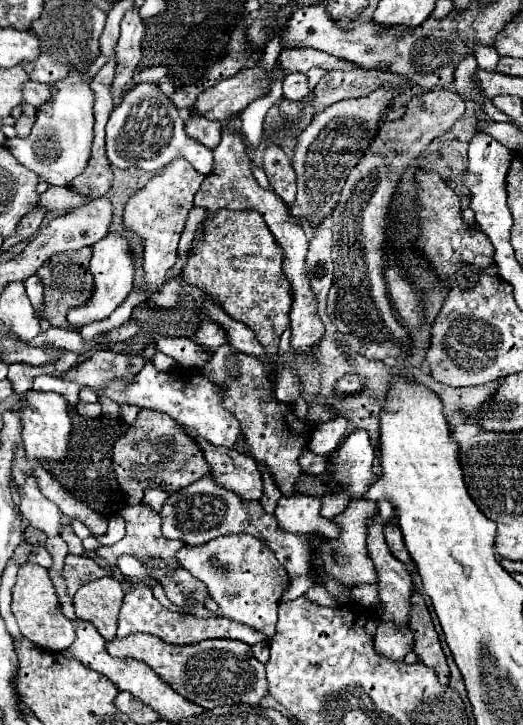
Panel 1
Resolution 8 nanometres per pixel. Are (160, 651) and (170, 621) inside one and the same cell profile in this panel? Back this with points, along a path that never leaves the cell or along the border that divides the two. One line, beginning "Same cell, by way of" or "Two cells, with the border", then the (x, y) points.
Two cells, with the border (116, 637), (125, 638), (133, 633), (146, 633), (158, 636), (164, 642), (175, 645), (198, 644), (198, 642), (209, 639), (232, 639), (247, 644)

